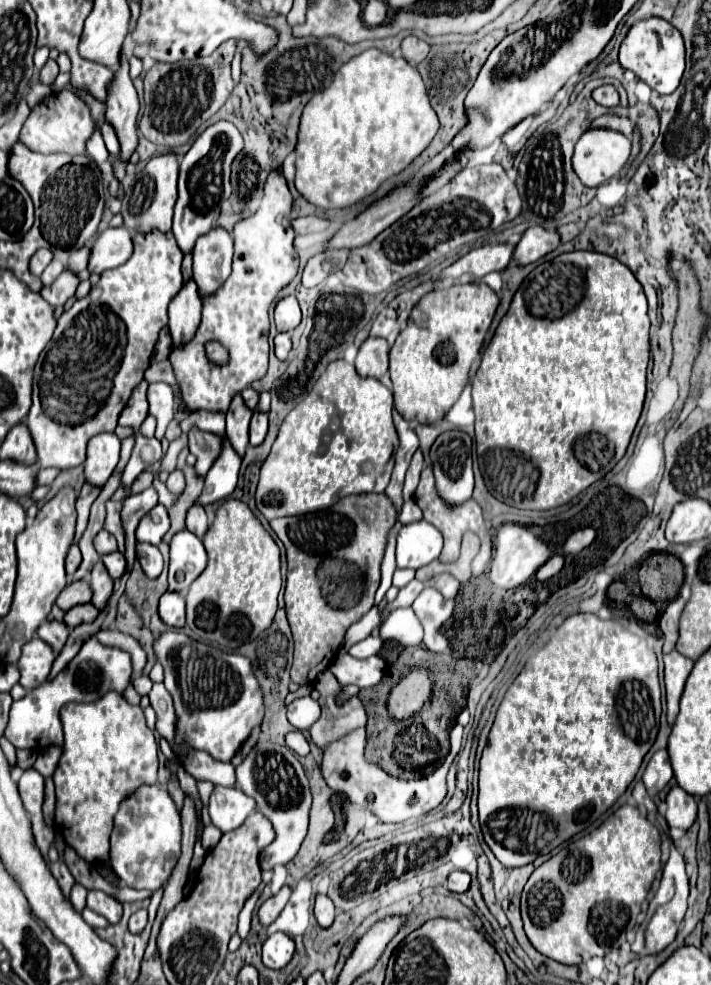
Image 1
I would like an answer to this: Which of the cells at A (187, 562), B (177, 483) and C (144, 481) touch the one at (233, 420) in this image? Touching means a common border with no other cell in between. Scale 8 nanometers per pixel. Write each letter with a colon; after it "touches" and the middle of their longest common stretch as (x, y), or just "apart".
A: apart
B: apart
C: apart

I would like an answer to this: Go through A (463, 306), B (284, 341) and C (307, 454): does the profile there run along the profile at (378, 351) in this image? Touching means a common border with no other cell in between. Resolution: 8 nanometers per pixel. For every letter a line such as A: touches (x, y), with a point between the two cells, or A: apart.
A: touches (388, 361)
B: apart
C: touches (362, 375)

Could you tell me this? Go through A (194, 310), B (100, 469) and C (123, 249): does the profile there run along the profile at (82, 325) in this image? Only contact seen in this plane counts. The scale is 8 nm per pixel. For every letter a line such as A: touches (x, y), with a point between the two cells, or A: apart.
A: touches (170, 301)
B: touches (90, 439)
C: touches (123, 262)

